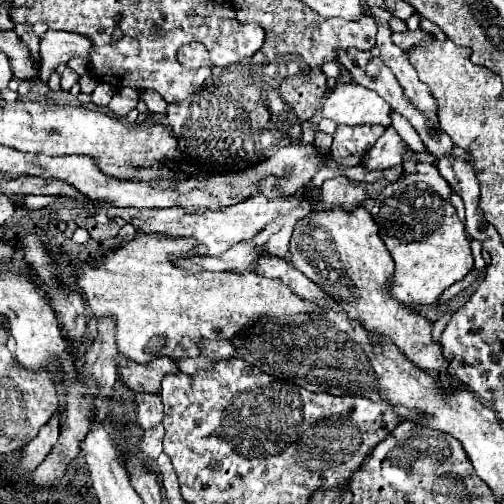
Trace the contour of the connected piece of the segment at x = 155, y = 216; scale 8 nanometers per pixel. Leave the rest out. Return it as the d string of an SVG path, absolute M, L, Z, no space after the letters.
M258 194L252 196L240 204L228 206L228 208L220 208L220 210L204 210L200 214L186 214L180 208L116 208L110 206L108 208L108 218L122 218L128 224L132 224L138 232L144 234L164 234L168 238L194 238L196 240L196 248L192 248L192 252L188 256L220 256L224 254L228 248L232 248L238 242L250 240L252 236L256 236L266 224L274 222L280 214L290 212L292 208L296 208L300 204L298 196L290 196L290 198L274 198L268 200L266 196Z

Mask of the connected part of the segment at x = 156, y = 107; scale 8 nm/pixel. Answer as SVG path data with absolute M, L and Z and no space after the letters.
M146 90L146 92L142 92L140 98L144 100L144 104L146 104L154 114L166 116L166 102L162 100L162 96L160 96L156 90Z

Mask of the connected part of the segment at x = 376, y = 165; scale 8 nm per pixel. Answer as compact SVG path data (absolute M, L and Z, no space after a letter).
M388 128L380 138L378 144L364 156L362 166L368 170L386 170L402 162L402 154L406 150L404 140L394 132L394 128Z

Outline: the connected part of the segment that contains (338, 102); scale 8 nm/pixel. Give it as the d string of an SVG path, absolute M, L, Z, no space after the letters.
M338 84L334 86L322 106L322 118L330 118L336 124L358 126L358 124L380 124L390 126L390 104L380 100L376 92L366 90L356 84Z

